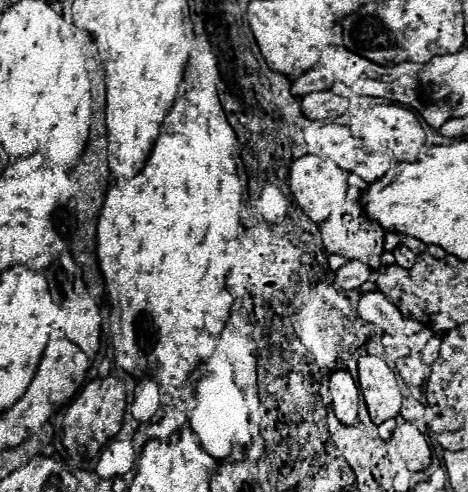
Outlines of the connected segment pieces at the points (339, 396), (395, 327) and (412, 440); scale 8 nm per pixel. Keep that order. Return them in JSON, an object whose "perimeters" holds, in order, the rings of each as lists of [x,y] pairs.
{"perimeters":[[[[336,371],[332,375],[330,393],[334,397],[334,413],[340,423],[352,425],[358,419],[358,387],[348,371]]],[[[378,291],[362,297],[360,315],[364,321],[384,329],[390,335],[398,335],[404,329],[404,315],[400,315],[400,309]]],[[[404,421],[396,427],[392,441],[396,445],[398,455],[406,461],[408,469],[424,469],[430,463],[430,449],[418,431],[418,427],[410,421]]]]}

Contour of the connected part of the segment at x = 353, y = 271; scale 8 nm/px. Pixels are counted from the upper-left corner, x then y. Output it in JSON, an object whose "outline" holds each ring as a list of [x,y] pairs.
{"outline":[[[348,261],[346,265],[342,265],[336,273],[336,281],[342,289],[358,289],[362,283],[366,283],[370,273],[370,267],[364,261]]]}

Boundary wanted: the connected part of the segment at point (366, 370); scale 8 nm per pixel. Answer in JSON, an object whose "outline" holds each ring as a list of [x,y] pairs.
{"outline":[[[360,357],[360,387],[368,403],[370,417],[376,425],[400,413],[402,393],[398,387],[398,377],[382,357]]]}

